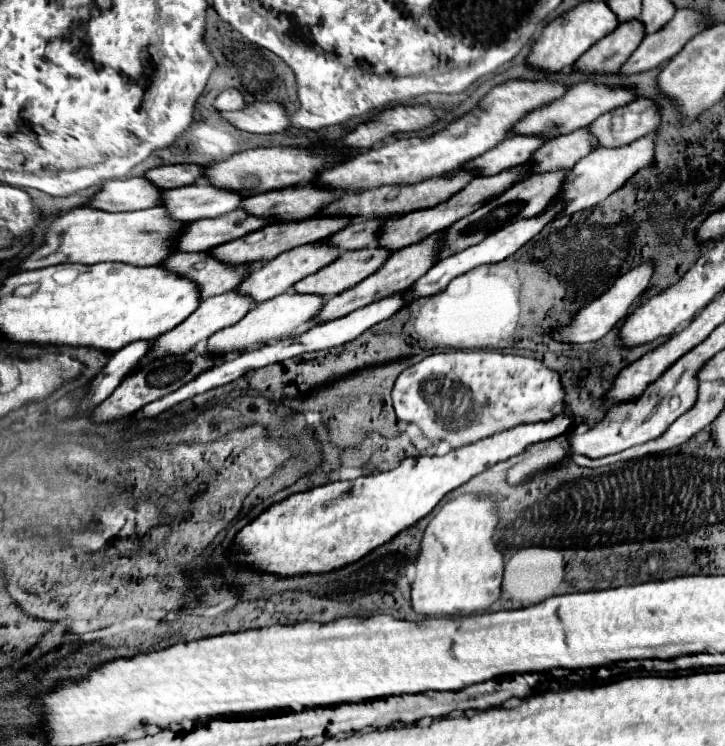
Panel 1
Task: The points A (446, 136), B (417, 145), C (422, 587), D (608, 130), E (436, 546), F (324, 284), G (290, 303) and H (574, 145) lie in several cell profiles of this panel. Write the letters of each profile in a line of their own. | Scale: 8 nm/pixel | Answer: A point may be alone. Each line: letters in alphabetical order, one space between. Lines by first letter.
A B
C E
D
F
G
H

